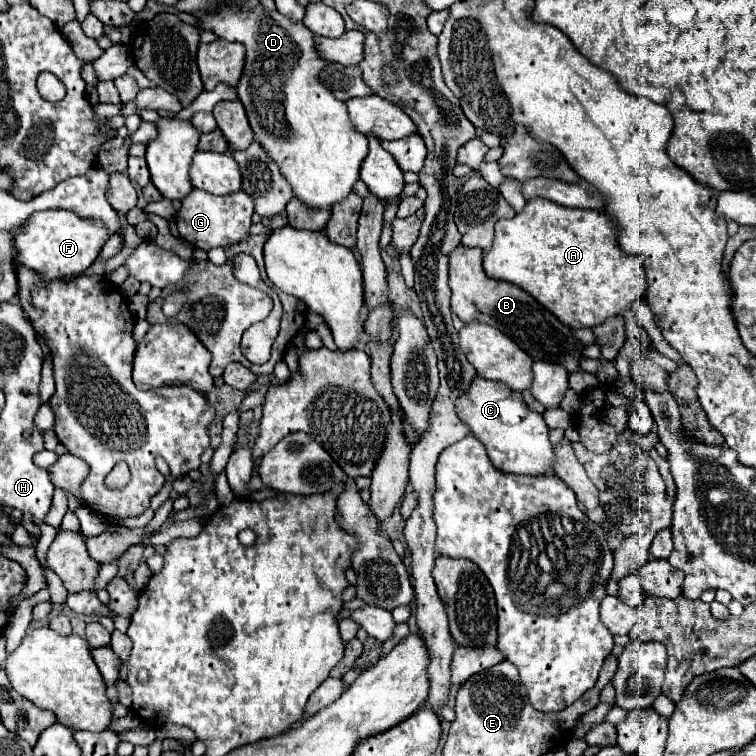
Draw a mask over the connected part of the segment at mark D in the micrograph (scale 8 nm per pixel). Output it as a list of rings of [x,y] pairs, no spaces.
[[[222,5],[214,13],[206,13],[198,17],[198,27],[204,31],[212,31],[214,35],[236,41],[246,47],[246,63],[242,71],[242,79],[236,87],[238,99],[242,101],[248,121],[254,131],[254,139],[264,145],[264,149],[274,157],[274,161],[280,165],[280,171],[288,179],[294,195],[310,205],[310,207],[328,207],[336,201],[342,201],[352,191],[354,183],[360,177],[360,165],[368,153],[368,139],[358,129],[352,129],[352,121],[348,117],[346,103],[336,99],[332,91],[328,91],[318,75],[328,65],[326,59],[322,59],[314,45],[314,33],[304,27],[304,23],[294,23],[286,15],[278,13],[276,9],[270,11],[264,5],[256,7],[244,7],[244,5]]]

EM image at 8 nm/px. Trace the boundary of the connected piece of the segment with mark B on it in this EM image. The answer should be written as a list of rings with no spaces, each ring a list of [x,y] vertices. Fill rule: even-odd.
[[[458,245],[448,257],[450,289],[452,289],[452,311],[464,321],[480,321],[500,329],[512,341],[516,341],[534,361],[556,361],[562,363],[570,373],[580,369],[582,343],[572,335],[570,327],[560,323],[546,307],[542,307],[534,297],[522,291],[518,285],[508,281],[492,279],[482,267],[482,249]]]

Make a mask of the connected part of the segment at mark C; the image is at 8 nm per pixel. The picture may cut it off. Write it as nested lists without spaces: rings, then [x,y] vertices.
[[[474,377],[472,387],[456,399],[458,417],[470,427],[470,431],[484,443],[496,469],[506,473],[554,473],[554,447],[548,441],[548,427],[540,413],[528,409],[522,395],[510,391],[504,383]]]

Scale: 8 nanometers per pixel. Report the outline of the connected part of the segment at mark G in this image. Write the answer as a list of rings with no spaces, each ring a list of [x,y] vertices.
[[[192,189],[190,195],[182,199],[176,223],[182,239],[192,243],[194,247],[208,251],[212,247],[228,247],[236,241],[246,239],[248,229],[252,225],[252,213],[254,213],[254,201],[244,191],[218,197],[212,193],[204,193],[200,189]]]

